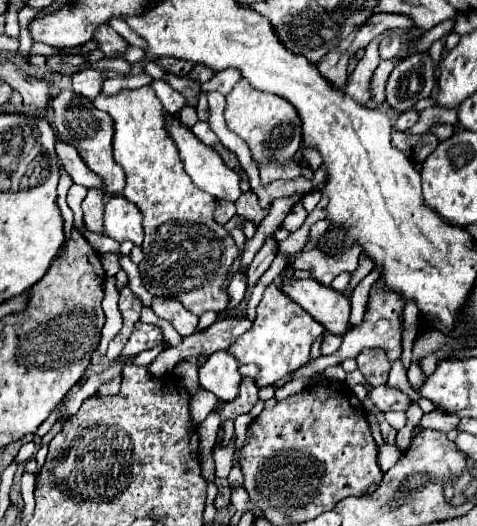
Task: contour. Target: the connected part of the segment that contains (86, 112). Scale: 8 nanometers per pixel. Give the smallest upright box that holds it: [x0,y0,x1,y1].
[52,91,126,197]

